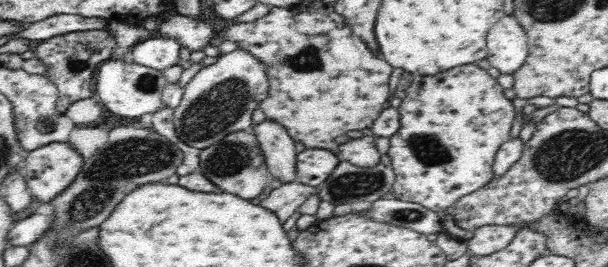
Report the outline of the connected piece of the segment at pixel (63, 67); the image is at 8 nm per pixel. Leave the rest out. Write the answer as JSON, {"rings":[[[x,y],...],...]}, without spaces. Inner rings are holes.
{"rings":[[[107,28],[67,32],[48,40],[33,44],[35,56],[47,66],[46,74],[56,83],[59,96],[57,107],[60,111],[74,102],[94,96],[94,76],[98,66],[110,59],[112,50],[117,47],[114,35]]]}

